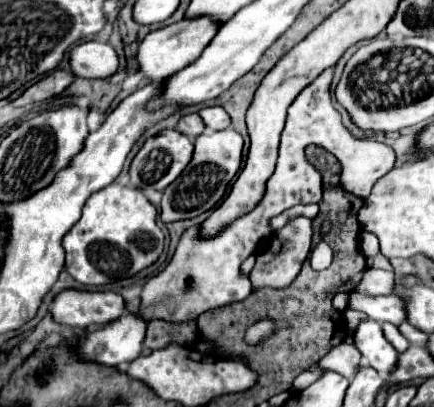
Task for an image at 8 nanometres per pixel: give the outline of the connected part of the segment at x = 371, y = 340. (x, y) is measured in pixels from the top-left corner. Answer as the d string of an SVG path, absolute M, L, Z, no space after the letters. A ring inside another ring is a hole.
M365 319L355 329L355 347L361 351L363 361L379 371L381 377L389 375L397 363L397 351L383 337L381 323Z

